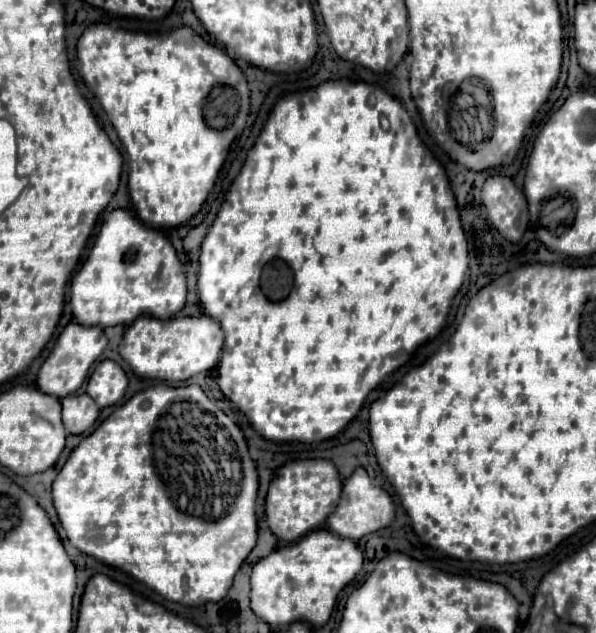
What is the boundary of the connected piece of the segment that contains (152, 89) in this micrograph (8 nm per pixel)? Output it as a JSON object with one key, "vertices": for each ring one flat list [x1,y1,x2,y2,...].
{"vertices":[[97,23,87,27,87,31,79,37,77,57,81,61,79,73,83,81,99,99,129,155,129,197,137,217,153,229,179,227,191,221,213,189,235,137,245,129,247,117,247,113,241,113,231,127,215,131,203,121,201,103,207,93,221,83,221,75,233,75,233,79,245,81,241,69,221,47,205,43,189,27,179,27,167,34,150,35,111,29,109,25]]}

